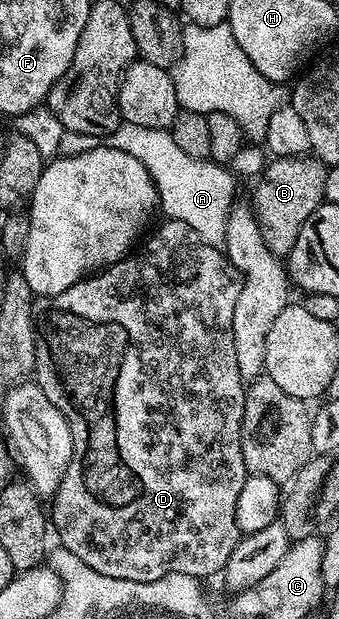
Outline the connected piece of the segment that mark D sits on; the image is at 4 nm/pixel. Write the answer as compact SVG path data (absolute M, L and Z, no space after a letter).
M169 218L163 219L163 221L163 224L155 230L154 237L147 242L146 249L143 252L135 251L126 259L118 260L116 263L87 276L84 280L77 280L75 284L68 286L68 290L64 290L60 294L40 296L34 301L34 345L36 346L36 358L38 359L34 363L36 383L42 387L44 394L48 394L48 402L52 402L52 406L56 406L56 410L60 410L60 414L64 414L64 418L68 422L68 430L72 430L72 458L68 462L68 470L64 474L60 486L53 494L52 503L54 505L51 508L49 505L48 508L48 516L52 521L53 531L54 528L58 531L57 543L68 549L72 554L76 554L76 558L80 558L80 562L84 562L84 566L92 566L92 570L96 570L96 574L104 574L108 578L120 578L128 582L156 582L170 572L188 574L199 578L214 576L217 572L219 575L225 569L228 558L232 558L232 550L236 550L240 539L240 533L236 526L236 498L240 498L240 489L243 488L248 475L244 466L244 454L240 450L240 434L242 433L247 385L242 379L240 366L236 362L236 342L232 338L232 314L236 314L236 302L240 298L240 290L242 289L242 275L234 269L234 265L226 257L223 249L204 242L190 226L182 221Z

